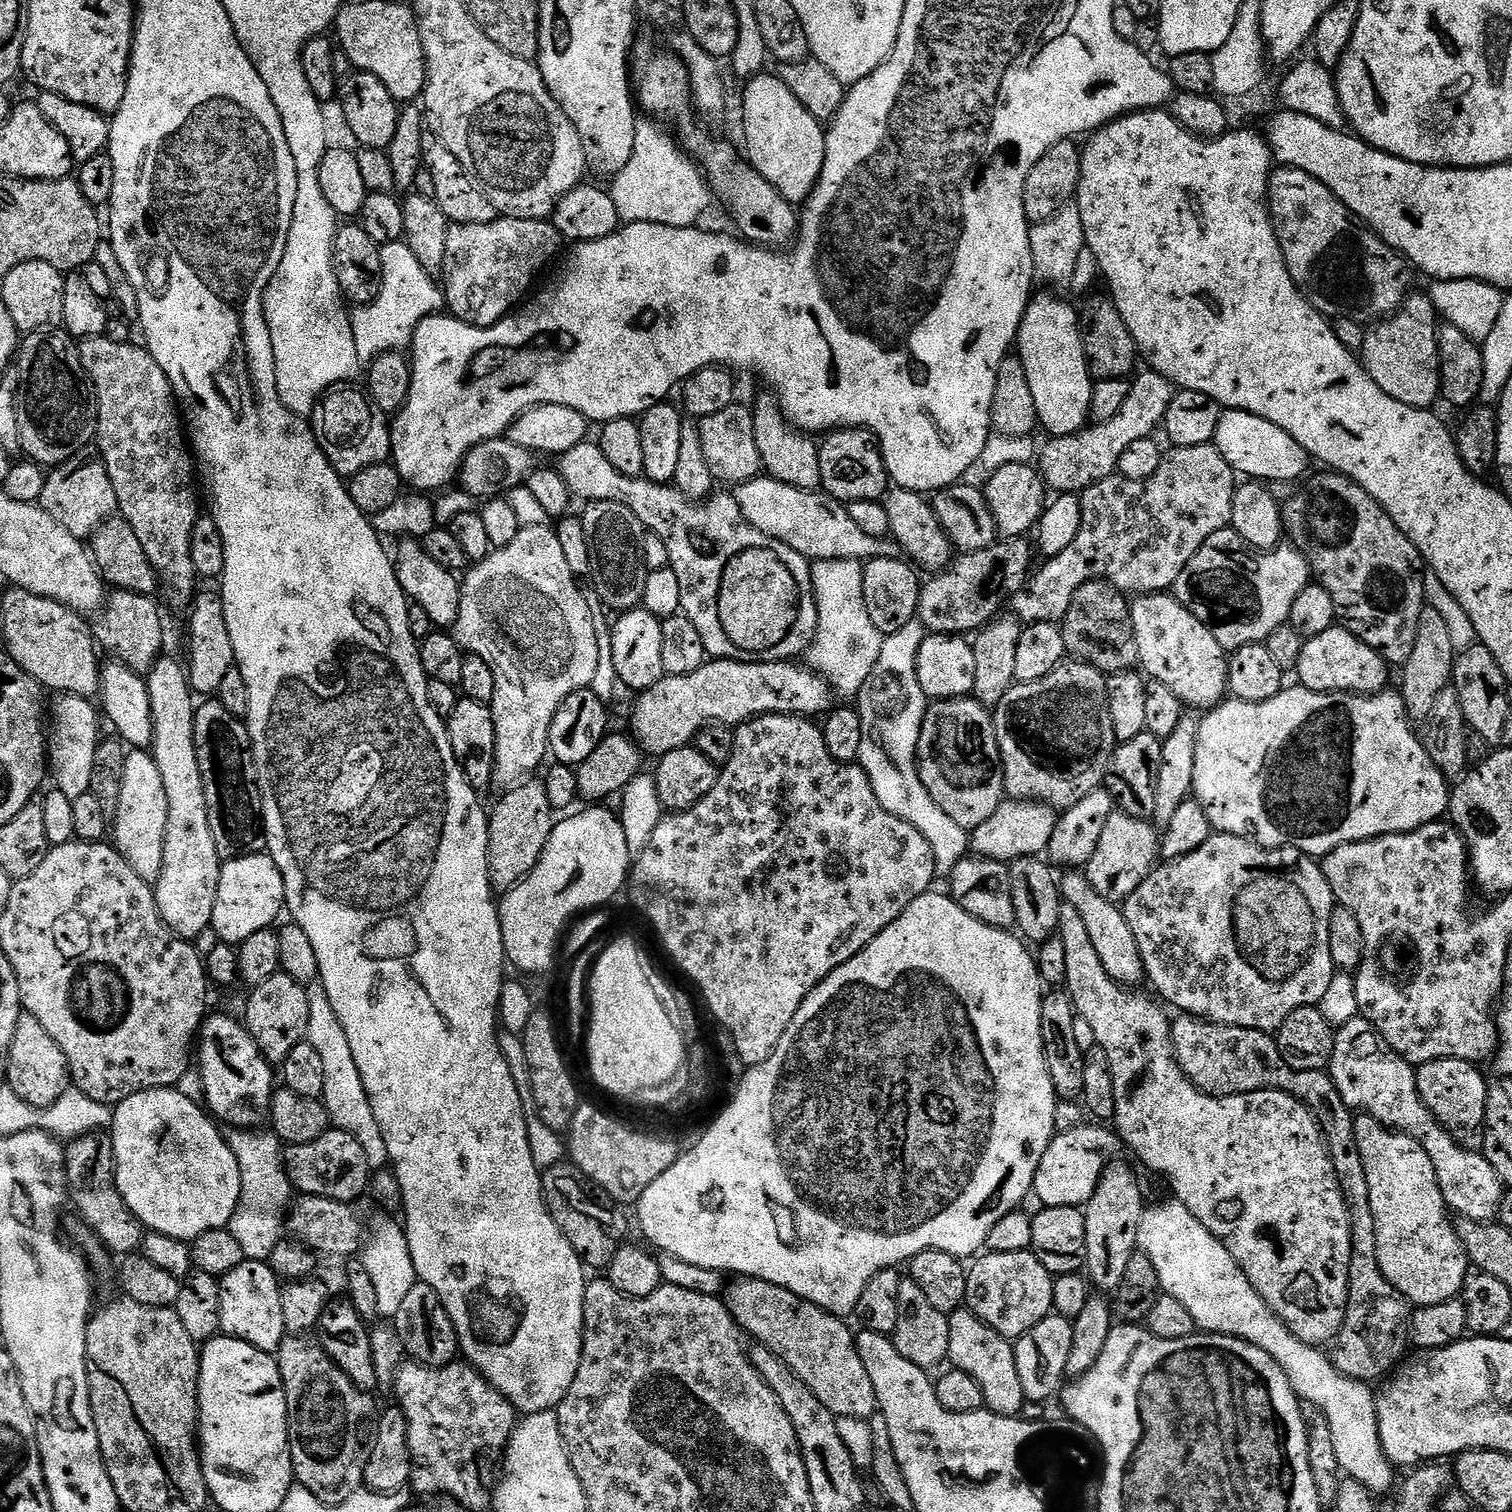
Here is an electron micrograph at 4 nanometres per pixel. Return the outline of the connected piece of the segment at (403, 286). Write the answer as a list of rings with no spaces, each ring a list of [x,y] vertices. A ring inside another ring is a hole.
[[[407,242],[381,244],[382,286],[378,298],[371,304],[362,304],[351,309],[355,348],[358,349],[358,362],[367,366],[385,352],[391,352],[396,344],[411,345],[412,335],[426,317],[437,311],[436,299],[442,296],[442,288],[434,281],[433,273],[422,270],[422,262],[414,258]]]

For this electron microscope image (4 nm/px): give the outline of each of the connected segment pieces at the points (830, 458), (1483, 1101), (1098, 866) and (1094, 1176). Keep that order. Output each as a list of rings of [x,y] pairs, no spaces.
[[[846,428],[825,435],[823,440],[819,445],[823,491],[845,505],[860,504],[864,500],[883,501],[890,488],[890,477],[876,435],[866,428]]]
[[[1431,1060],[1416,1068],[1418,1094],[1422,1102],[1426,1102],[1436,1121],[1471,1152],[1480,1152],[1484,1146],[1484,1119],[1490,1084],[1484,1081],[1480,1070],[1469,1060]]]
[[[1113,810],[1110,818],[1106,818],[1106,830],[1102,830],[1102,838],[1098,838],[1098,850],[1086,865],[1086,875],[1090,886],[1102,894],[1112,904],[1119,905],[1127,900],[1138,886],[1157,867],[1160,856],[1161,833],[1146,820],[1139,820],[1130,814]]]
[[[1096,1126],[1100,1128],[1072,1128],[1069,1132],[1061,1131],[1052,1137],[1050,1146],[1046,1150],[1046,1154],[1042,1154],[1042,1162],[1036,1171],[1036,1183],[1034,1185],[1034,1196],[1037,1196],[1039,1202],[1045,1208],[1057,1208],[1058,1206],[1070,1206],[1075,1208],[1087,1204],[1090,1197],[1094,1194],[1094,1190],[1100,1181],[1100,1175],[1104,1173],[1104,1169],[1117,1159],[1116,1151],[1121,1151],[1122,1144],[1118,1139],[1115,1131],[1109,1130],[1107,1127]]]

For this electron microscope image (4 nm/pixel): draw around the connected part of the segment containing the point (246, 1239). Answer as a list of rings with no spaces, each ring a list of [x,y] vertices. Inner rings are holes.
[[[236,1130],[231,1134],[233,1136],[230,1136],[230,1143],[234,1158],[238,1158],[242,1190],[227,1231],[238,1238],[238,1246],[242,1246],[245,1260],[268,1262],[285,1235],[284,1228],[286,1232],[286,1221],[294,1203],[294,1185],[288,1177],[286,1152],[280,1137],[275,1134],[256,1136],[260,1134],[252,1130]]]

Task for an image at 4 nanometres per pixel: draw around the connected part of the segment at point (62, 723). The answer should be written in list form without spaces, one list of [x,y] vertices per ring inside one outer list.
[[[61,695],[56,705],[50,708],[50,731],[46,736],[46,764],[50,776],[56,779],[55,791],[66,794],[66,798],[76,800],[89,792],[94,774],[94,754],[100,745],[100,720],[98,708],[87,696]]]

